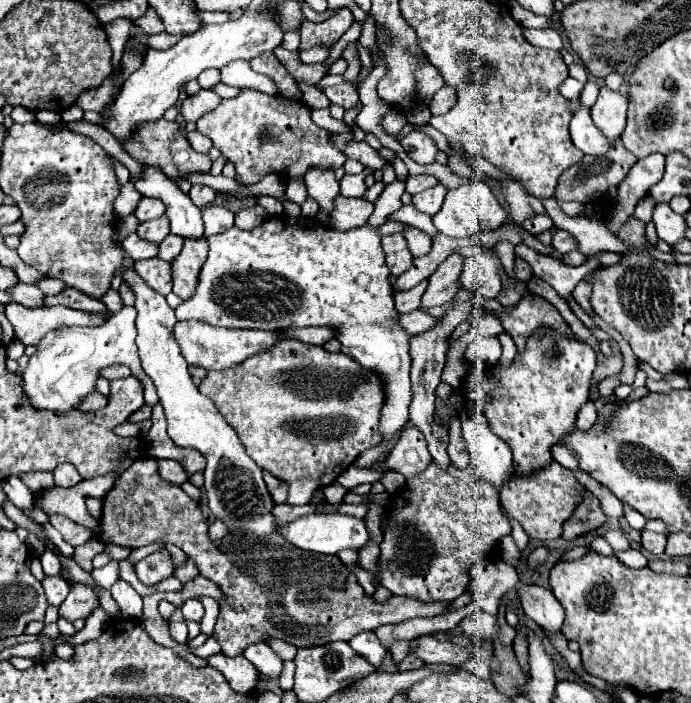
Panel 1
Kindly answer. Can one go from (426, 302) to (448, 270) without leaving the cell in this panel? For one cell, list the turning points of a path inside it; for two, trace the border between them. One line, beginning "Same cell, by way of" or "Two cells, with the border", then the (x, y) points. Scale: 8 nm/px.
Same cell, by way of (432, 292), (444, 281)

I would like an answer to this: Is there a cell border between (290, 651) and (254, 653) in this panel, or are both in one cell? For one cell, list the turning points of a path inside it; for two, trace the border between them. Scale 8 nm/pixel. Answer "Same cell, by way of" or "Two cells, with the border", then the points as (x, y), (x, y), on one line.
Two cells, with the border (267, 642), (284, 662)

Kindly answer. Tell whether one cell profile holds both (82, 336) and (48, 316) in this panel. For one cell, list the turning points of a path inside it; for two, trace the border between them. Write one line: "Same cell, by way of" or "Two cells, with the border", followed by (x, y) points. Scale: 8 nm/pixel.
Two cells, with the border (36, 345), (39, 343), (40, 338), (43, 338), (52, 330), (64, 326), (96, 327), (102, 325), (102, 322), (105, 322), (107, 317)

